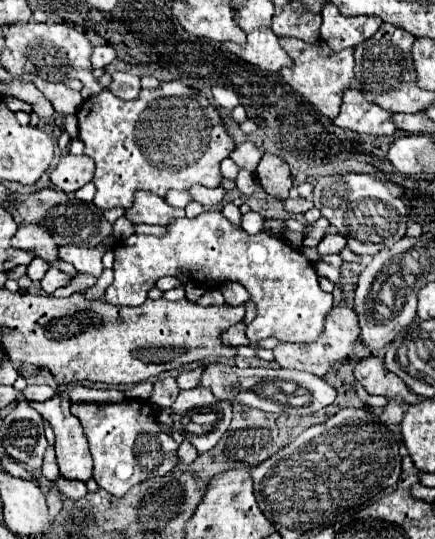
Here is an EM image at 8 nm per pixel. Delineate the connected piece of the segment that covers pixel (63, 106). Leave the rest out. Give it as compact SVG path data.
M25 72L25 76L19 76L21 82L33 82L45 96L47 100L53 104L53 108L57 112L63 114L75 114L83 102L81 94L71 90L67 84L63 82L49 82L49 80L41 80L39 76L33 76L33 72Z

